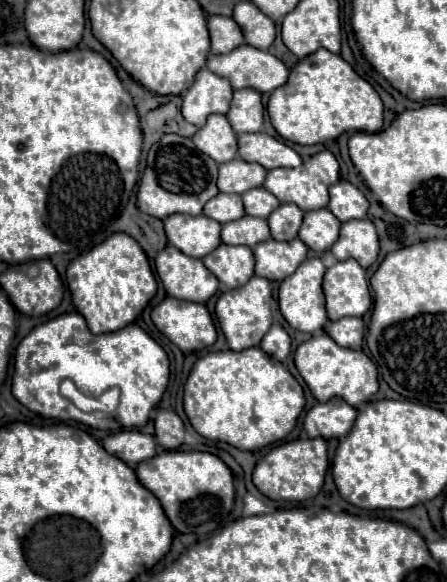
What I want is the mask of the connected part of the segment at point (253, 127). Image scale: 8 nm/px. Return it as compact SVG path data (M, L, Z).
M239 89L233 93L231 109L227 113L235 133L257 133L263 125L263 103L255 89Z

